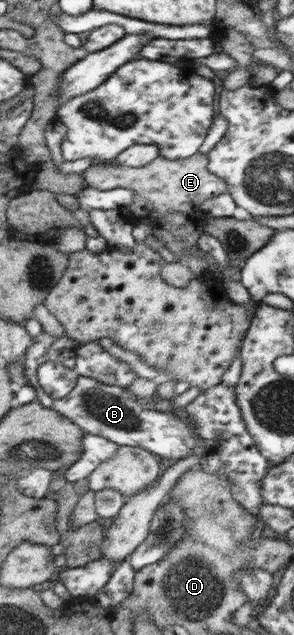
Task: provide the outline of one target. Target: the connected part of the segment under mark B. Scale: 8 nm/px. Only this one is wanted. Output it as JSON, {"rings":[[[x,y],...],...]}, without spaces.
{"rings":[[[45,329],[32,339],[32,345],[25,352],[25,357],[21,362],[25,365],[24,374],[29,385],[36,389],[38,403],[43,405],[43,408],[51,409],[62,417],[71,419],[87,434],[99,435],[119,446],[128,445],[133,448],[141,448],[158,457],[173,459],[173,462],[191,456],[191,451],[199,450],[197,464],[199,469],[211,472],[211,474],[225,474],[229,480],[237,476],[235,498],[237,503],[240,503],[257,519],[253,534],[249,538],[249,543],[253,547],[257,547],[261,543],[261,535],[267,527],[263,518],[257,514],[259,507],[263,505],[263,496],[259,492],[260,480],[257,478],[267,475],[271,463],[261,455],[253,436],[247,432],[245,421],[241,416],[241,409],[237,404],[235,388],[217,384],[205,392],[201,392],[185,407],[188,414],[186,419],[175,417],[169,412],[161,413],[161,411],[153,411],[153,409],[143,409],[137,403],[137,396],[126,388],[107,385],[95,378],[81,375],[77,376],[75,387],[64,398],[51,398],[38,381],[39,365],[47,361],[57,361],[73,368],[76,364],[75,353],[80,346],[78,342],[67,336],[54,337]]]}

